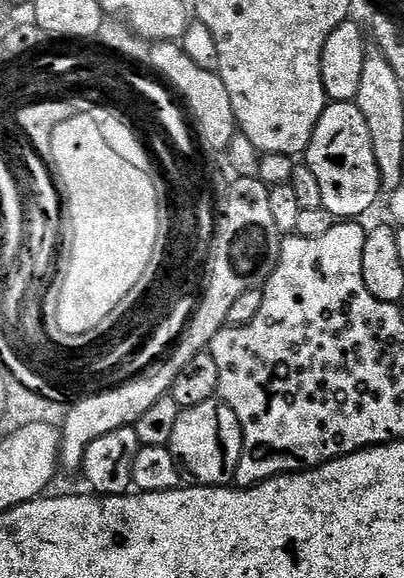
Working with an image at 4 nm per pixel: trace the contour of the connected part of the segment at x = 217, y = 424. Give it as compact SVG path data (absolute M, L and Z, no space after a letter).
M212 399L197 403L188 409L180 409L169 448L180 470L194 484L230 486L234 482L237 463L243 450L241 423L223 401Z

